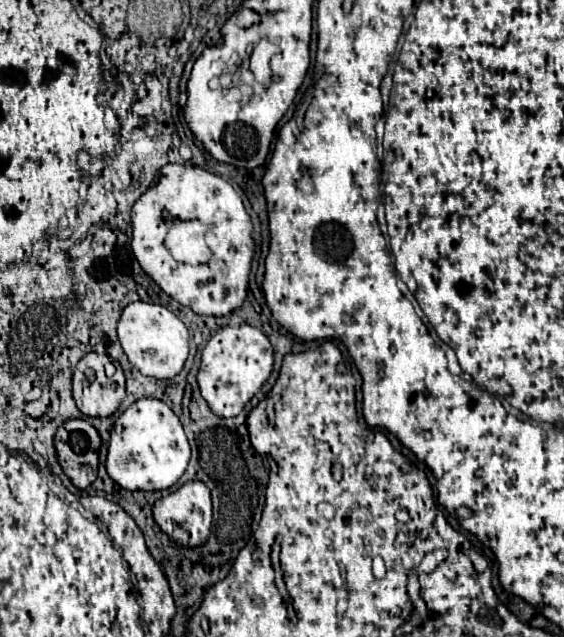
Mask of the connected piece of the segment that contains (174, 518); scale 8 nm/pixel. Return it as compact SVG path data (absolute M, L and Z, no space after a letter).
M189 481L181 489L161 497L153 505L153 519L161 527L163 533L171 535L171 525L179 525L187 531L189 535L189 545L187 547L201 547L209 535L211 535L211 495L205 483L201 481Z

